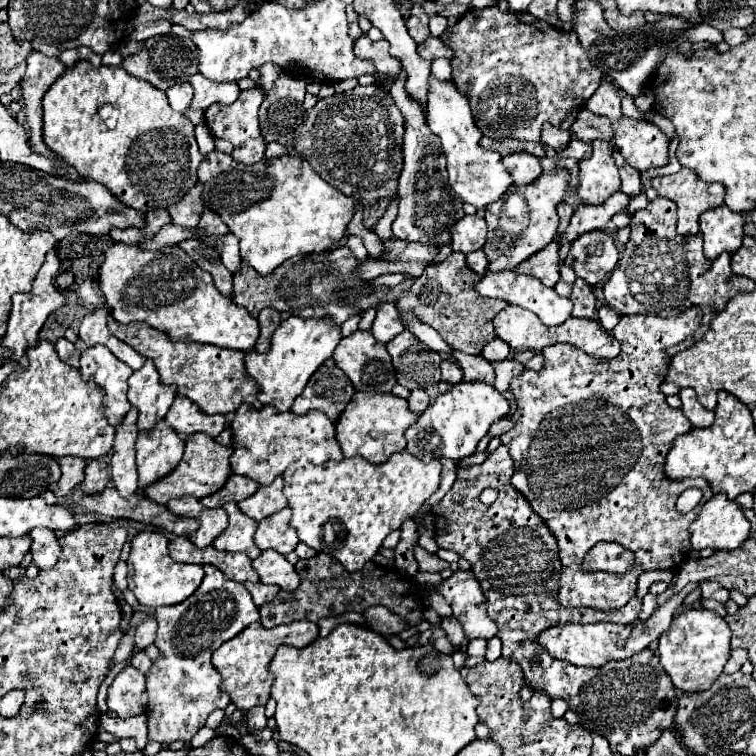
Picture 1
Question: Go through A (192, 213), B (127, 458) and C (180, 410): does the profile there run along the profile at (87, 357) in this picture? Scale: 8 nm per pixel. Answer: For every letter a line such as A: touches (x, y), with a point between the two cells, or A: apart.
A: apart
B: touches (123, 418)
C: apart

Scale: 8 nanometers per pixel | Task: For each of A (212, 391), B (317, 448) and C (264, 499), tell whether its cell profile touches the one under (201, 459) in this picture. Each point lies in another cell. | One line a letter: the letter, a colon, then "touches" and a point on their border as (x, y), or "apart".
A: apart
B: touches (229, 459)
C: apart

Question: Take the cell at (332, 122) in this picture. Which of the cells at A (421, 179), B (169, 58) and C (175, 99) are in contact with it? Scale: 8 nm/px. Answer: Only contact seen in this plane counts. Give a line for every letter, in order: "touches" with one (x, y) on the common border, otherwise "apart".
A: touches (402, 138)
B: apart
C: apart

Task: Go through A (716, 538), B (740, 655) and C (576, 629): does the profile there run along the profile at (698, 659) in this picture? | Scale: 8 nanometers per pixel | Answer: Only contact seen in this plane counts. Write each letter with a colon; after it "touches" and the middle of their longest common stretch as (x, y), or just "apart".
A: apart
B: touches (727, 660)
C: touches (669, 624)

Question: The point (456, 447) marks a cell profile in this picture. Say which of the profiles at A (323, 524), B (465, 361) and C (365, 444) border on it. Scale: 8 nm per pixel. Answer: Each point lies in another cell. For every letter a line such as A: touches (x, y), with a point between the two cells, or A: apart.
A: touches (420, 458)
B: touches (478, 381)
C: touches (405, 431)

